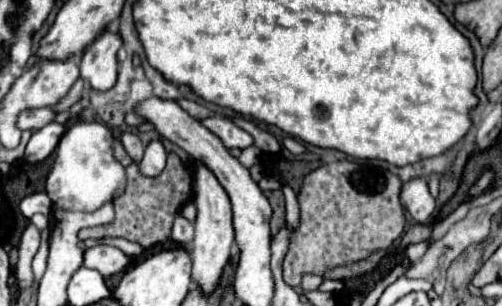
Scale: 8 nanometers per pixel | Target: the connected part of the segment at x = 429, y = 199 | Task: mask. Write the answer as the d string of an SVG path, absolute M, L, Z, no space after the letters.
M415 178L407 184L403 184L401 190L401 202L411 214L413 222L425 224L435 214L435 198L429 194L427 182L423 178Z

